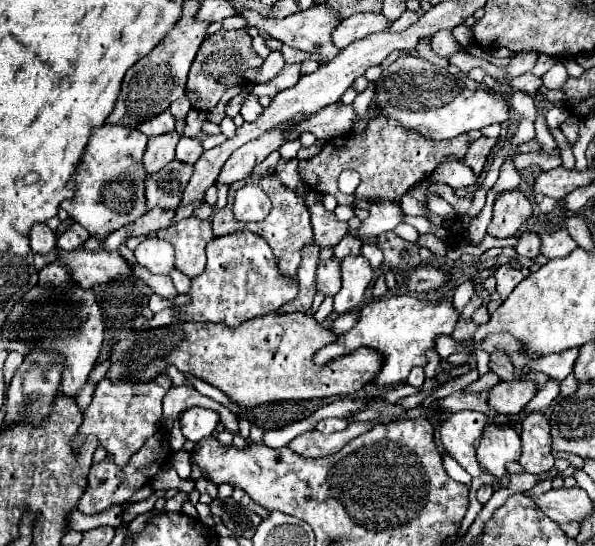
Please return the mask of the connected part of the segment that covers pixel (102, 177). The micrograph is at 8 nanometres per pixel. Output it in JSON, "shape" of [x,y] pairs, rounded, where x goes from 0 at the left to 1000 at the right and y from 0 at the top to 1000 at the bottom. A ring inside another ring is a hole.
{"shape":[[[170,229],[153,240],[150,266],[136,288],[119,339],[126,346],[123,364],[109,364],[103,379],[123,405],[139,412],[153,430],[176,438],[193,419],[224,408],[244,390],[240,375],[240,277],[247,251],[230,236],[207,236],[197,229]]]}

